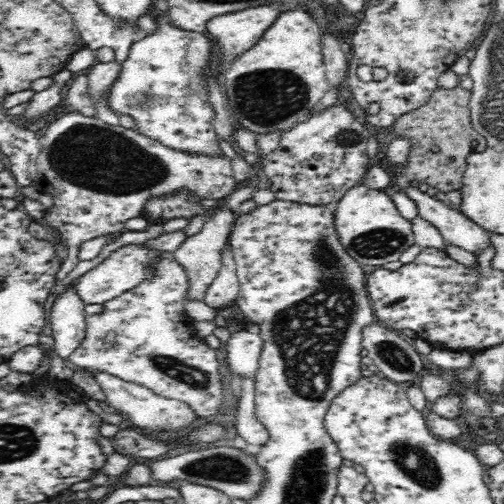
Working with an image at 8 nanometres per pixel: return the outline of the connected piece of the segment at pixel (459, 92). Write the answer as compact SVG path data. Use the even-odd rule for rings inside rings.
M437 86L430 100L422 107L398 116L390 134L394 137L410 139L410 154L406 163L398 169L410 180L417 180L422 187L432 186L444 193L462 188L463 174L466 170L466 158L472 148L472 140L477 140L476 152L482 152L487 145L485 138L472 126L468 106L470 90L459 86L444 90Z

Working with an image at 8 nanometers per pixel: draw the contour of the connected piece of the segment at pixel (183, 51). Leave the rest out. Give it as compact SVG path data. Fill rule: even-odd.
M154 13L157 28L152 34L144 34L132 43L127 59L121 64L118 78L105 94L109 109L116 116L132 116L137 131L168 148L189 154L222 154L219 134L215 131L215 112L204 81L204 70L210 71L210 58L214 44L206 32L186 31L170 23L164 13Z

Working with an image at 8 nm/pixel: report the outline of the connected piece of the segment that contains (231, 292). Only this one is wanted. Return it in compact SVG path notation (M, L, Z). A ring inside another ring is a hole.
M228 244L221 254L221 263L223 264L212 284L207 286L204 293L203 302L216 310L224 306L232 305L238 296L239 281L237 267L231 252L231 246Z

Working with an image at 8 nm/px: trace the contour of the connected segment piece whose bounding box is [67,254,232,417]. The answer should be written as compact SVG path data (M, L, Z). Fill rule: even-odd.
M166 254L166 257L160 257L158 262L154 262L154 266L152 266L152 278L148 278L148 280L144 280L142 284L138 284L138 286L131 288L129 291L123 292L120 296L114 297L112 300L105 302L104 310L98 314L90 314L85 316L86 321L86 334L85 338L80 342L80 345L74 352L68 356L68 361L70 365L77 369L86 370L88 372L105 372L106 374L110 374L112 376L117 376L122 380L127 380L131 383L141 384L144 387L149 388L151 391L158 395L165 396L166 398L186 402L188 407L194 409L194 413L196 416L214 416L214 414L218 414L222 408L226 404L232 404L232 399L230 396L227 396L224 393L224 386L220 381L220 364L218 363L218 358L216 357L217 350L212 349L206 344L204 344L203 340L200 340L197 337L197 334L194 328L188 325L188 320L182 320L182 318L186 318L186 314L184 314L184 306L186 296L188 296L188 288L190 288L190 282L188 276L186 275L185 268L183 268L174 257L170 256L170 254Z

